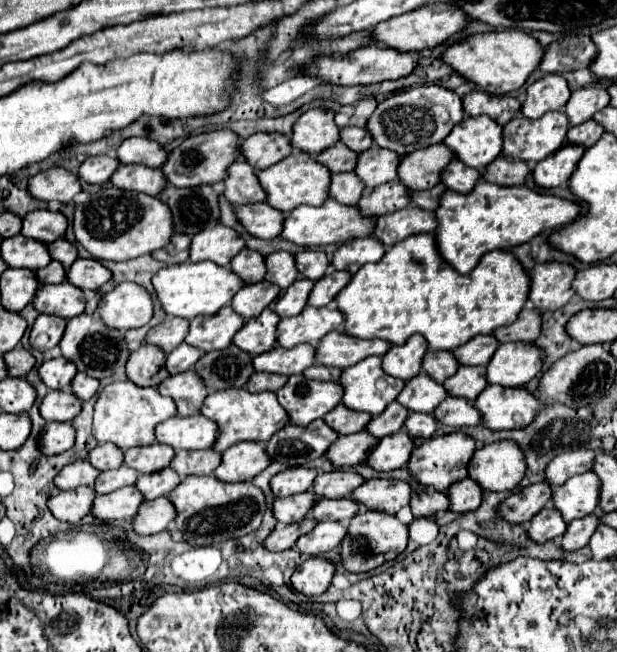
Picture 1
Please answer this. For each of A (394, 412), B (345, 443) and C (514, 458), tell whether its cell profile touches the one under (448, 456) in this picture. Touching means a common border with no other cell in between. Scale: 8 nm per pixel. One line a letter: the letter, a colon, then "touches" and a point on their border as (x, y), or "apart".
A: apart
B: apart
C: touches (470, 461)

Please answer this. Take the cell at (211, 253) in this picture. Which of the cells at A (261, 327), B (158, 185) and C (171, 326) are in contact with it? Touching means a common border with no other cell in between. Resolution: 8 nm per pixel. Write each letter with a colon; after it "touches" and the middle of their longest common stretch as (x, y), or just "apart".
A: apart
B: apart
C: apart

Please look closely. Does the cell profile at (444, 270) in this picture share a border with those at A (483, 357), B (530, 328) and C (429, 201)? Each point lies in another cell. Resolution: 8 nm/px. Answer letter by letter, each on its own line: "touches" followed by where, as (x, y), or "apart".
A: touches (471, 339)
B: touches (515, 320)
C: apart

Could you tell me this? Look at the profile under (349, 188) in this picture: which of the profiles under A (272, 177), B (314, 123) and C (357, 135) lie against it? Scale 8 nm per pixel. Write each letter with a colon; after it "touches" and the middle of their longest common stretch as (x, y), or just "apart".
A: touches (330, 184)
B: apart
C: apart

